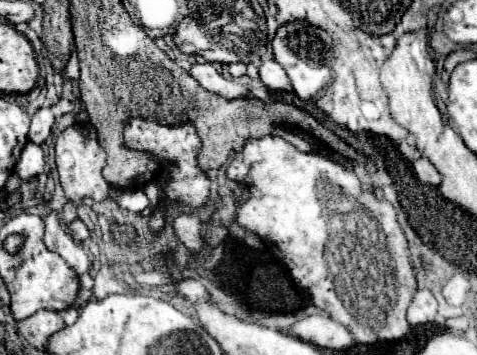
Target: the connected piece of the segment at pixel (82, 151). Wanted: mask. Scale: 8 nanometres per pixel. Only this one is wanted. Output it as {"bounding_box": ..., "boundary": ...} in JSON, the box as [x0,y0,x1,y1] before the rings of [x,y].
{"bounding_box":[55,123,109,203],"boundary":[[[91,123],[67,127],[55,141],[55,153],[61,187],[67,199],[71,199],[73,203],[81,203],[81,199],[85,197],[91,197],[93,201],[109,199],[109,183],[101,175],[101,169],[105,165],[105,151],[97,143],[97,133]]]}

